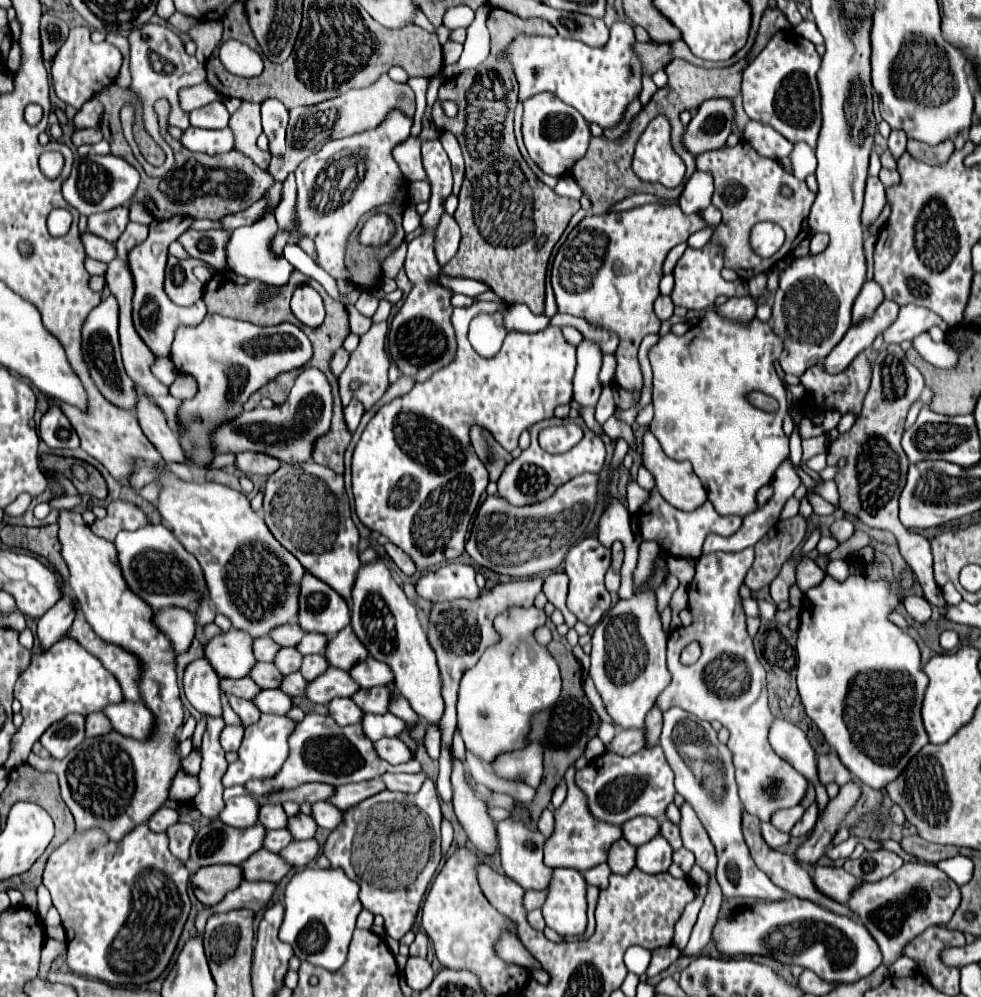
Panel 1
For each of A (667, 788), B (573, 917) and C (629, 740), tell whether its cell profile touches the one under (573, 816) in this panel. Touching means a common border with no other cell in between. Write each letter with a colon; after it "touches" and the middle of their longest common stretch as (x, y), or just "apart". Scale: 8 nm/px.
A: touches (588, 804)
B: touches (569, 867)
C: apart

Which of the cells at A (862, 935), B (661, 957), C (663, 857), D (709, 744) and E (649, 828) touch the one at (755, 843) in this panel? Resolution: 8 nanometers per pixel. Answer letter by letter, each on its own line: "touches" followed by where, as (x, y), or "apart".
A: touches (823, 907)
B: apart
C: apart
D: touches (768, 876)
E: apart

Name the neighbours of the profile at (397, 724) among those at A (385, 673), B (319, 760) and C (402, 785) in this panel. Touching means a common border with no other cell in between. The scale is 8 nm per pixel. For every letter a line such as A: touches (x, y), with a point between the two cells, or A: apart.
A: apart
B: touches (366, 734)
C: apart

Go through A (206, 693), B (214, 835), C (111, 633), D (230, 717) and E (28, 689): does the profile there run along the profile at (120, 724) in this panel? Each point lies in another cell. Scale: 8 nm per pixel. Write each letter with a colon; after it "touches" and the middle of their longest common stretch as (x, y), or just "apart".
A: apart
B: apart
C: touches (154, 726)
D: apart
E: touches (110, 704)

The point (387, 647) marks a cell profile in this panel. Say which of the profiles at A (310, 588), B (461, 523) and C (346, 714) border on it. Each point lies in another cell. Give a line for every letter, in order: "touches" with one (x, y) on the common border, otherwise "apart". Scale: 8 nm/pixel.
A: touches (349, 613)
B: apart
C: apart

